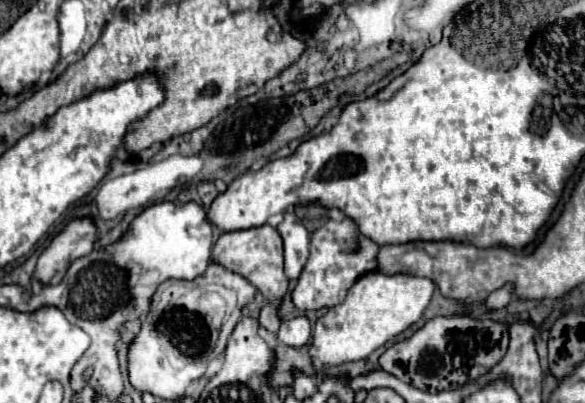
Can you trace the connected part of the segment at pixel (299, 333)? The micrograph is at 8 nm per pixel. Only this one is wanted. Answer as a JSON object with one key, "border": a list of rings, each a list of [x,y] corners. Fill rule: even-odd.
{"border":[[[291,318],[291,320],[283,320],[281,328],[277,332],[279,340],[287,346],[293,348],[303,348],[307,346],[309,338],[311,338],[311,326],[307,318]]]}

